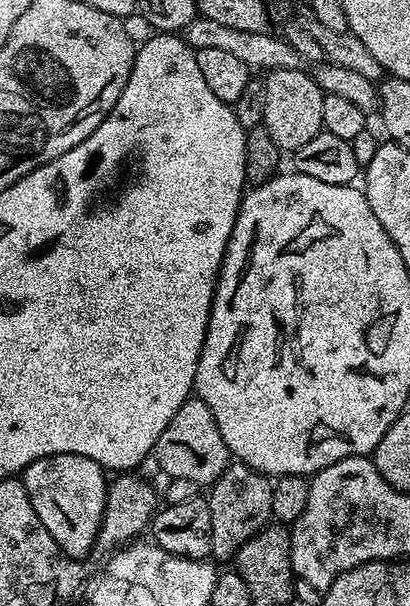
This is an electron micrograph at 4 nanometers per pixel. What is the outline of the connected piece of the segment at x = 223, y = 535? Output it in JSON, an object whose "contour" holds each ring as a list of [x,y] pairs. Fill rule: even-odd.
{"contour":[[[242,464],[228,465],[227,471],[212,482],[206,495],[211,521],[211,558],[234,559],[236,552],[259,530],[272,521],[272,479],[266,474],[257,474]]]}

